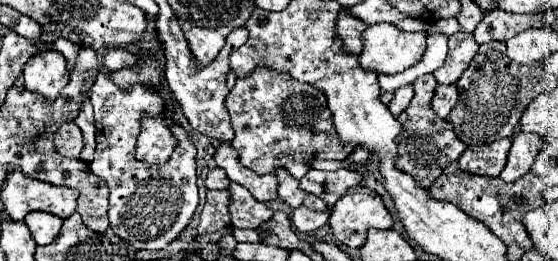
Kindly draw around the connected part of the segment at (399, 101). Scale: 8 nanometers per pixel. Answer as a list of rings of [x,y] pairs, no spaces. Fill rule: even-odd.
[[[405,85],[405,87],[399,87],[393,95],[393,101],[389,103],[389,109],[393,115],[399,115],[413,99],[413,87],[411,85]]]

